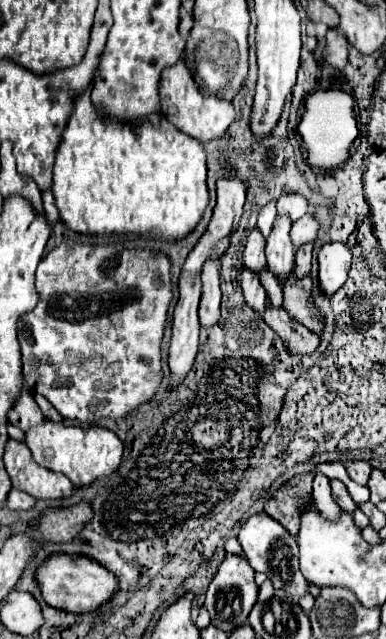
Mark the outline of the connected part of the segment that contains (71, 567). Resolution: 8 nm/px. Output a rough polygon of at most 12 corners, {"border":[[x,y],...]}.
{"border":[[55,552],[35,570],[49,606],[97,610],[115,576],[87,556]]}

